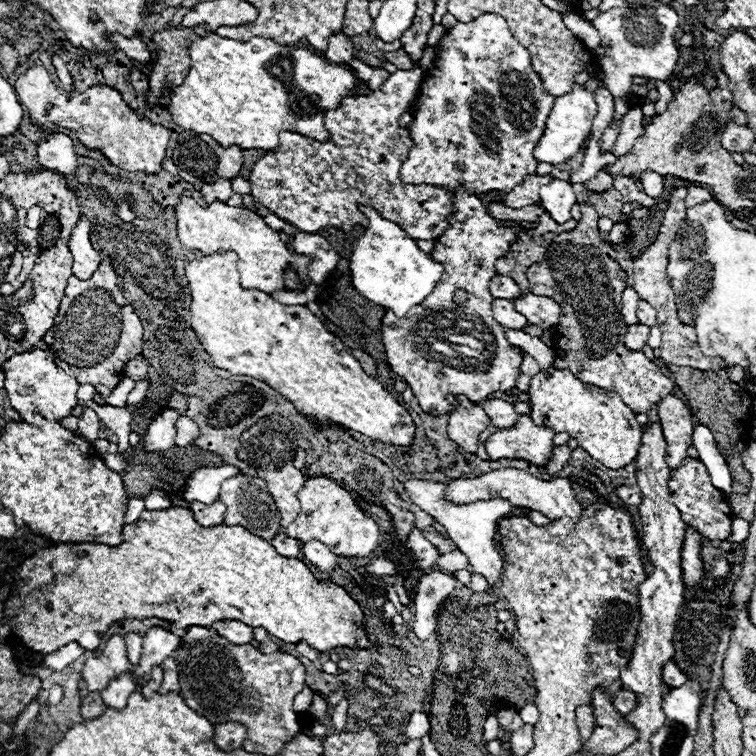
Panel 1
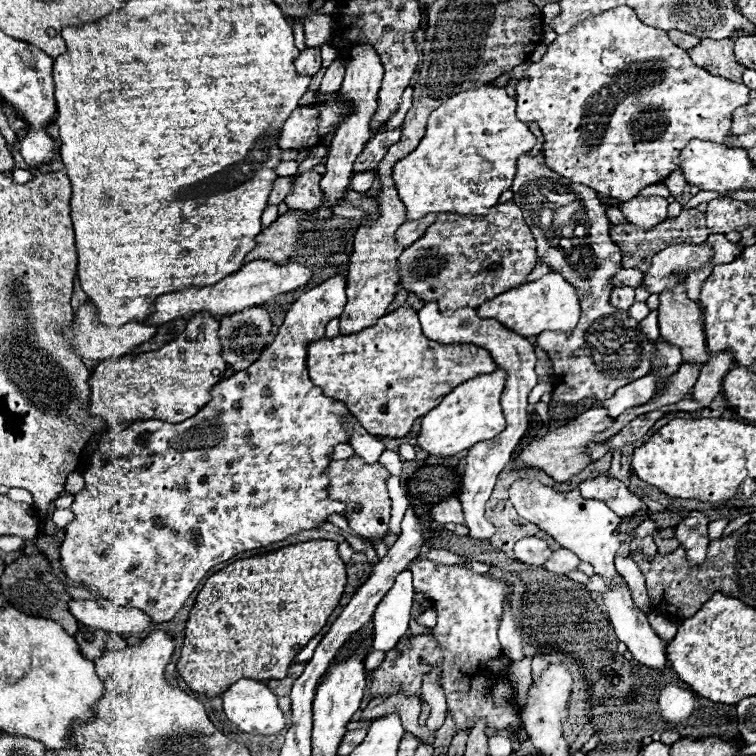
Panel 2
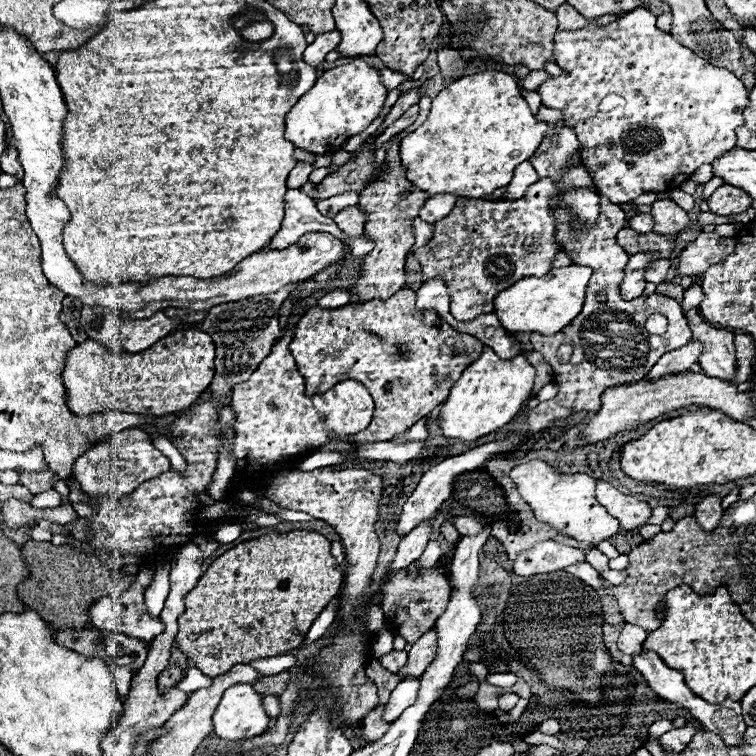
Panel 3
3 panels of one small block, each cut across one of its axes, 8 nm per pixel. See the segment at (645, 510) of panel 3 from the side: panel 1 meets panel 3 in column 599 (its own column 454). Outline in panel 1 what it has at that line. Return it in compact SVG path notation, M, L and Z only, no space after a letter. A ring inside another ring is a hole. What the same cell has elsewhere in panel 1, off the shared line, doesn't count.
M504 468L504 470L492 470L484 476L478 478L460 478L454 480L446 492L448 500L454 500L458 504L468 504L476 500L492 500L492 498L506 498L516 506L528 508L528 510L538 510L544 516L550 518L550 522L560 520L560 518L570 518L570 520L580 520L582 516L582 506L574 498L574 490L568 478L554 478L554 480L538 480L530 476L524 470L516 468Z

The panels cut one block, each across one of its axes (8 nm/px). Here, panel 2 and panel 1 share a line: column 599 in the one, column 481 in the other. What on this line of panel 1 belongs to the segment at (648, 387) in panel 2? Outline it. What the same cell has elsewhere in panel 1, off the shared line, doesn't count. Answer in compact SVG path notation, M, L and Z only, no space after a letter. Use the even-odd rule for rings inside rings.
M484 400L480 402L480 406L486 410L486 414L492 418L492 424L506 430L512 428L518 420L518 414L514 410L514 406L510 402L504 400Z

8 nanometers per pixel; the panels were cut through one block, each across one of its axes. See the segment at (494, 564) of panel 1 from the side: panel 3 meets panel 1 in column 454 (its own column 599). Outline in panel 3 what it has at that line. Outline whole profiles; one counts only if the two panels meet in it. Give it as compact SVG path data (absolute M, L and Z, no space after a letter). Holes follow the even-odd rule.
M532 460L532 462L518 464L516 468L512 468L510 478L516 484L516 490L520 492L522 500L526 504L530 504L534 516L540 522L550 524L558 532L562 532L562 534L578 540L578 542L586 542L586 544L598 546L600 542L612 538L620 530L618 520L614 516L610 516L596 502L596 496L594 496L596 480L590 478L588 474L566 476L566 474L558 472L556 468L548 466L542 460Z

